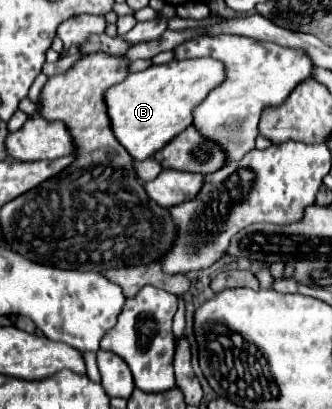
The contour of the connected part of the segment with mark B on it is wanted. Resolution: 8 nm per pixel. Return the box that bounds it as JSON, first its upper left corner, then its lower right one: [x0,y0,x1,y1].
[106,59,226,159]

